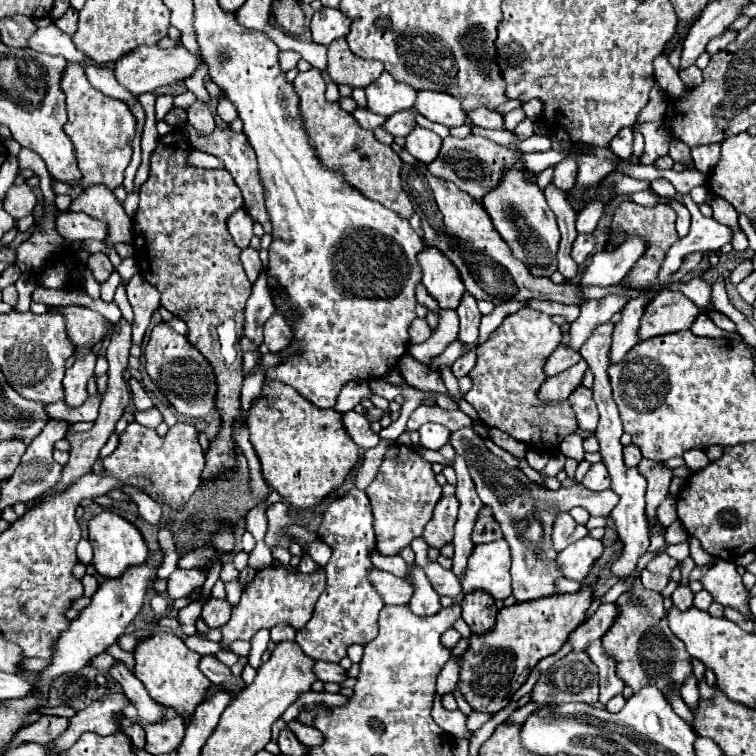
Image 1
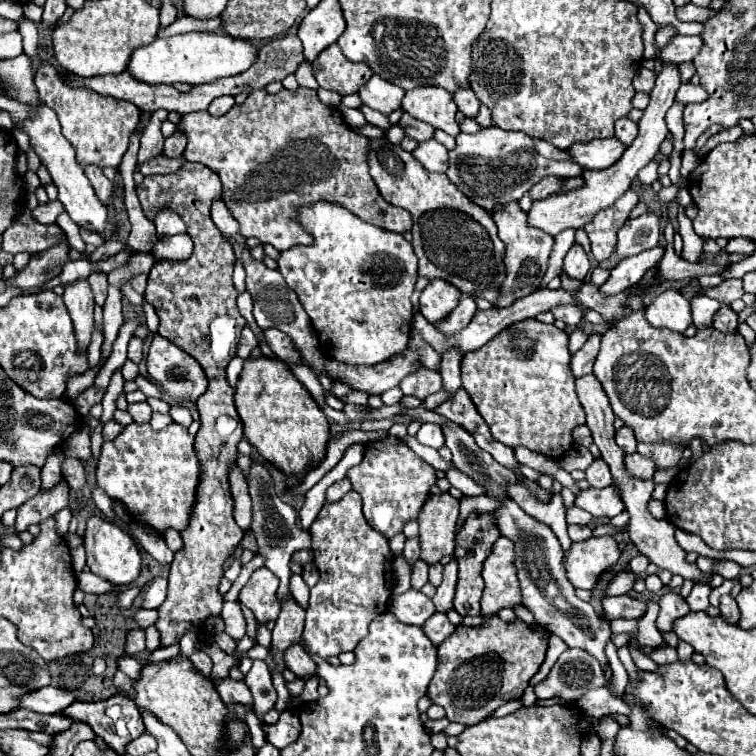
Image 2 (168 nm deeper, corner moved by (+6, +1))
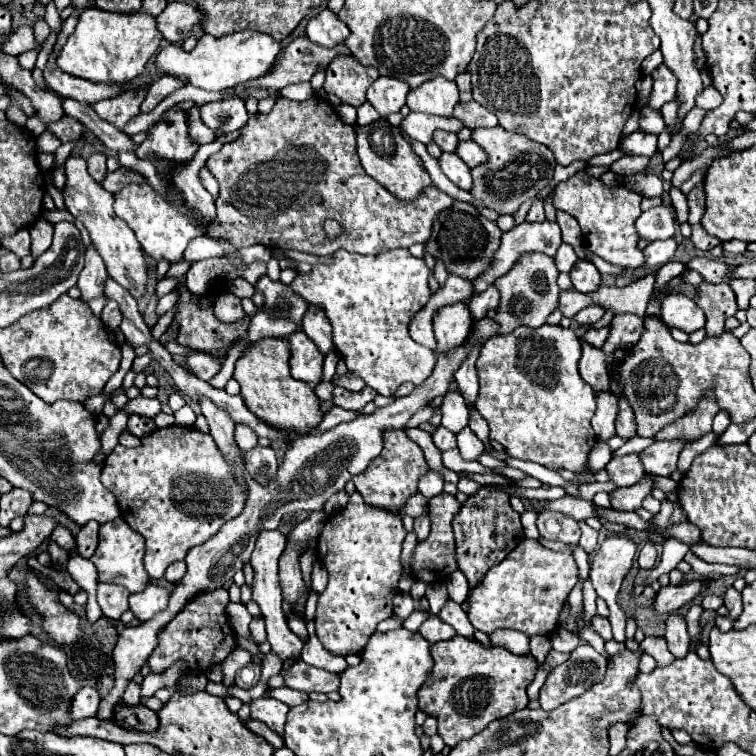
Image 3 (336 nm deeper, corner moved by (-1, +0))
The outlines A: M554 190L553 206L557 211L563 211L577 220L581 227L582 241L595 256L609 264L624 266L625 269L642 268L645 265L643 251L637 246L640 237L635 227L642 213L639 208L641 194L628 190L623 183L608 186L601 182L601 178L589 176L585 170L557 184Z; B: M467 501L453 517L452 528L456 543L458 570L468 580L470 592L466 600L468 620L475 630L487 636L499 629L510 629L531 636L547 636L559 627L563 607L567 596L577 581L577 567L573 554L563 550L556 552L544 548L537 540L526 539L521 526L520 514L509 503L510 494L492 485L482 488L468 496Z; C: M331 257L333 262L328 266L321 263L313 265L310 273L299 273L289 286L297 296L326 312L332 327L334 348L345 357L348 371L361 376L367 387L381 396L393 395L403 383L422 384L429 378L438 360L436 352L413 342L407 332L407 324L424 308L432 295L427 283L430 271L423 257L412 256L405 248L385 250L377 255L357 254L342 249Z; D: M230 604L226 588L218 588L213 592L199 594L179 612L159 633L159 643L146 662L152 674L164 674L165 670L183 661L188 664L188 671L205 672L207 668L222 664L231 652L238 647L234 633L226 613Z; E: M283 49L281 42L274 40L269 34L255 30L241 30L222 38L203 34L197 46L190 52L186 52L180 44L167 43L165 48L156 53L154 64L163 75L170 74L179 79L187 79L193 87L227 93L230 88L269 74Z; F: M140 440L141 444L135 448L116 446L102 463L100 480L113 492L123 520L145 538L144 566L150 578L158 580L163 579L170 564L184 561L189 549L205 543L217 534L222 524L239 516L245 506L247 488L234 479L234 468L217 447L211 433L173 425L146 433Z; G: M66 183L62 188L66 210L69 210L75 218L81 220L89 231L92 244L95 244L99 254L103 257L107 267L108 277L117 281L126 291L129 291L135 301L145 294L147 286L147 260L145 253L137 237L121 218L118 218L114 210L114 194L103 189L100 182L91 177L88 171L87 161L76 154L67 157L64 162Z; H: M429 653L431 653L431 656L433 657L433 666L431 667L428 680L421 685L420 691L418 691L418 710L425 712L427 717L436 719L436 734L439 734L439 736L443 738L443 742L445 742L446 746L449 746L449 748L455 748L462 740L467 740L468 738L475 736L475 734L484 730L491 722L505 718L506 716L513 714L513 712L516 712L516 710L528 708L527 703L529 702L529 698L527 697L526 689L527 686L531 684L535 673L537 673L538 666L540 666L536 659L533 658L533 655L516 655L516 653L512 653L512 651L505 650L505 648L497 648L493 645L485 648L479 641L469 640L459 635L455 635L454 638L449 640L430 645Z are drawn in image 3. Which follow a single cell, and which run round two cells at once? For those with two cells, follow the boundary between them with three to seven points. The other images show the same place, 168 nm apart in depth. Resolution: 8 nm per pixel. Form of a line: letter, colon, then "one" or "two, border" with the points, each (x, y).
A: one
B: two, border (526, 539), (523, 539), (500, 561), (495, 563), (482, 576), (480, 581), (470, 589)
C: one
D: one
E: one
F: one
G: one
H: one

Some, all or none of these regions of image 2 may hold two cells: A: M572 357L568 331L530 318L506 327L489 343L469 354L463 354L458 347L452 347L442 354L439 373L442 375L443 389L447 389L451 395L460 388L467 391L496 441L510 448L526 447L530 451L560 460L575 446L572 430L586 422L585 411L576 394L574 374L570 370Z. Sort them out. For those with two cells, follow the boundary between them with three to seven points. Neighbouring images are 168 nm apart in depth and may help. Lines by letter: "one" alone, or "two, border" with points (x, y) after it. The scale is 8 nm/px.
A: two, border (463, 354), (460, 362), (461, 387)

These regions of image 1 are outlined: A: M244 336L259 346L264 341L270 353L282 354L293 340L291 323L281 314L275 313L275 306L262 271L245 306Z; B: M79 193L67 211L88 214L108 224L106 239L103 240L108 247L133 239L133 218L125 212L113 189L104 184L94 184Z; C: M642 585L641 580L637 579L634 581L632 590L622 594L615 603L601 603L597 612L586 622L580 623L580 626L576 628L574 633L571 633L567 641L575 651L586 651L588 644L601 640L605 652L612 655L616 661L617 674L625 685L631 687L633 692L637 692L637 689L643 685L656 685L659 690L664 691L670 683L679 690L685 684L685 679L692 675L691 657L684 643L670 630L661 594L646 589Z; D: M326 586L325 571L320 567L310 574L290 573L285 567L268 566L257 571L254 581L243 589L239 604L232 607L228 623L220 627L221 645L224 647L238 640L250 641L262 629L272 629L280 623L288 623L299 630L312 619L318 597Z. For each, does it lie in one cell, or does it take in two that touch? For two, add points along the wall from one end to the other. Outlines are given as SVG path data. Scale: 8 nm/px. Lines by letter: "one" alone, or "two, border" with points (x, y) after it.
A: two, border (274, 312), (262, 326), (263, 340)
B: one
C: two, border (616, 603), (618, 615), (601, 639)
D: one

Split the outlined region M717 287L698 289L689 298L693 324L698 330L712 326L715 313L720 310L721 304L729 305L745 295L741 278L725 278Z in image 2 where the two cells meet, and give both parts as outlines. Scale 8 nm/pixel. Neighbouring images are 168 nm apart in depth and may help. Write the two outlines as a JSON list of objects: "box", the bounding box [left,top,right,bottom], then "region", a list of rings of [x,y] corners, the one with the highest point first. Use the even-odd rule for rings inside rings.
[{"box":[698,278,745,305],"region":[[[725,278],[724,282],[717,287],[708,289],[698,289],[698,293],[705,293],[708,297],[717,299],[720,304],[729,305],[732,301],[736,301],[745,295],[743,291],[743,281],[741,278]]]},{"box":[689,292,720,330],"region":[[[694,292],[693,296],[689,298],[689,303],[693,324],[697,325],[698,330],[712,326],[713,317],[720,310],[720,302],[713,299],[713,297],[708,297],[705,293]]]}]

